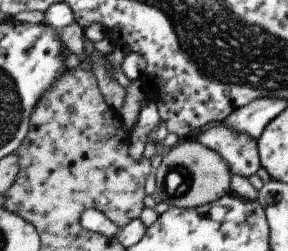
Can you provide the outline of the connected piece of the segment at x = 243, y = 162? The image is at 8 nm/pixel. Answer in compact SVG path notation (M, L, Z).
M221 124L211 125L193 134L192 138L218 152L233 175L250 178L261 167L257 140L232 128Z

